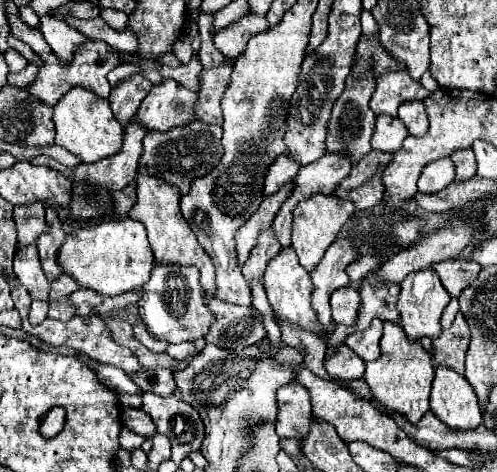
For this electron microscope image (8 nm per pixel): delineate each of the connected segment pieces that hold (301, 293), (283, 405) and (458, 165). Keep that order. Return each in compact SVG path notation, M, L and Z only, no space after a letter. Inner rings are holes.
M285 248L273 260L269 260L263 284L265 284L267 300L277 316L277 320L289 320L291 324L299 326L301 330L313 332L317 336L325 336L323 328L321 328L321 324L317 324L317 316L311 308L311 292L313 292L311 276L309 276L309 272L305 272L305 268L301 268L293 248Z
M285 384L277 390L277 434L281 438L303 440L309 432L311 400L301 384Z
M465 148L465 150L457 150L451 154L451 160L455 164L455 180L457 182L463 182L463 180L469 180L473 178L473 174L477 174L477 164L475 164L475 154L471 148Z

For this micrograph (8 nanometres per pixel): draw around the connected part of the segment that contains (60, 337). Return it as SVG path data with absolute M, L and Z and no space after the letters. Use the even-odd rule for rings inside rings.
M19 284L17 288L13 288L11 292L13 296L13 302L15 302L15 308L19 310L21 314L21 320L23 320L23 330L29 332L29 334L35 334L39 336L43 342L47 344L53 344L53 346L61 346L61 344L67 344L69 348L73 350L79 350L83 354L87 354L89 358L101 362L101 364L111 364L111 366L117 366L121 370L125 370L127 374L131 372L137 372L141 370L141 364L137 362L137 358L133 356L133 352L129 352L129 348L123 348L119 344L115 344L115 340L109 336L109 328L105 326L105 322L99 318L99 316L75 316L71 318L69 322L61 322L61 320L43 320L41 324L31 324L29 322L29 304L31 304L31 296L27 292L27 288L23 284Z

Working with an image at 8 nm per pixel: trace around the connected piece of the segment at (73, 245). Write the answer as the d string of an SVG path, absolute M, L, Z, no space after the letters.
M129 218L101 220L87 224L67 236L57 256L59 266L65 274L73 276L79 286L93 288L105 296L117 296L131 290L141 290L151 276L153 250L147 242L147 232L141 222Z

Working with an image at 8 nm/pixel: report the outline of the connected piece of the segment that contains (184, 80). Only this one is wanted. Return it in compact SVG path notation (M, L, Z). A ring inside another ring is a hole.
M193 56L189 64L185 66L177 66L177 68L169 68L169 66L163 66L159 72L165 76L165 78L173 78L177 84L197 92L199 88L199 74L201 74L203 66L201 66L201 60L199 56Z

